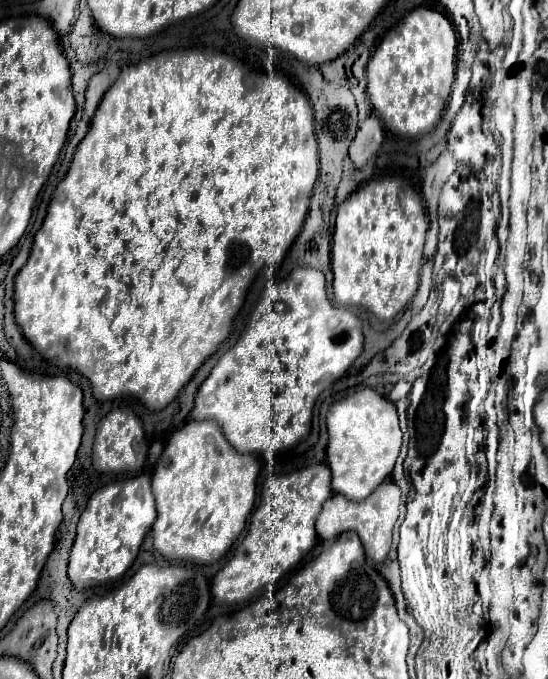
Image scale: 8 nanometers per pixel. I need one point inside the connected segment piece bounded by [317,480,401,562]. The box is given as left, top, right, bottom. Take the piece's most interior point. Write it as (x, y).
(373, 519)

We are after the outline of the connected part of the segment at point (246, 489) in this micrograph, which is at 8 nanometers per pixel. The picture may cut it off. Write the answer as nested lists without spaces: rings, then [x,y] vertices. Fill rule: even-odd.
[[[189,420],[167,442],[157,460],[153,474],[153,496],[157,504],[157,520],[153,524],[153,548],[171,560],[189,560],[197,564],[217,562],[237,540],[245,528],[245,520],[255,502],[255,478],[259,466],[255,456],[239,454],[225,440],[219,422]]]

